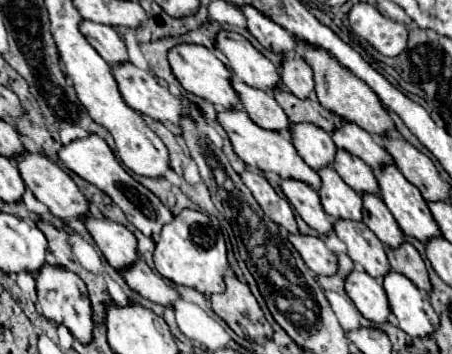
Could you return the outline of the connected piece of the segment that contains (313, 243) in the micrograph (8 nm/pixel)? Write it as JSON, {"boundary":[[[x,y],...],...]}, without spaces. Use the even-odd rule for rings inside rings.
{"boundary":[[[288,235],[288,241],[294,245],[294,249],[300,253],[304,263],[316,273],[316,275],[334,275],[336,273],[336,255],[324,245],[320,237],[312,235]]]}

